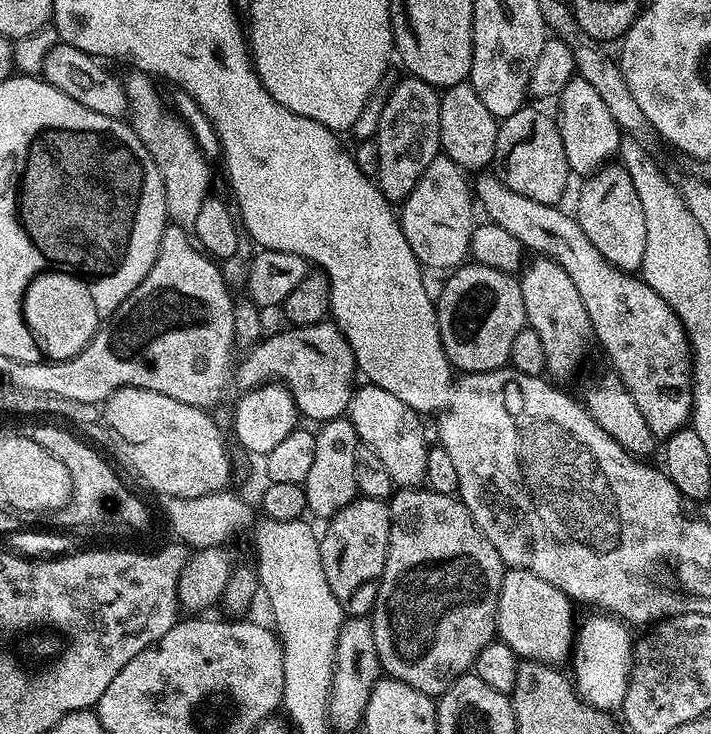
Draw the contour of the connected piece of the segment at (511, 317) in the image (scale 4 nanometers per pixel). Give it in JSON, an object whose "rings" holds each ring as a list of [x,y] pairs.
{"rings":[[[475,262],[457,267],[449,276],[452,277],[445,282],[440,297],[437,295],[434,300],[440,345],[444,347],[448,363],[464,374],[505,367],[514,337],[526,327],[519,279]]]}

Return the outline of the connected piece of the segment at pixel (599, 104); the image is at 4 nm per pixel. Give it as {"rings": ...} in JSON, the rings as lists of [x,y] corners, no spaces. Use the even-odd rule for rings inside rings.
{"rings":[[[573,75],[570,82],[558,97],[560,116],[558,123],[562,134],[562,146],[566,150],[566,162],[573,173],[580,178],[587,178],[599,171],[613,159],[612,156],[621,151],[622,133],[620,127],[610,118],[610,110],[606,110],[606,102],[594,91],[594,86],[586,82],[581,76]]]}

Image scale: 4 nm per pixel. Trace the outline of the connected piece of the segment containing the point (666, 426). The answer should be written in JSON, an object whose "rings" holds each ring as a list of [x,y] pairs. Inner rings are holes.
{"rings":[[[480,174],[477,180],[474,180],[474,196],[480,204],[484,207],[484,212],[489,221],[498,226],[502,226],[502,230],[514,234],[514,238],[518,238],[518,242],[529,253],[535,254],[540,258],[547,258],[556,260],[558,266],[562,266],[562,270],[566,270],[566,274],[570,274],[570,282],[574,282],[574,286],[578,286],[578,294],[582,298],[582,306],[586,306],[588,317],[592,323],[592,330],[595,339],[600,339],[602,347],[608,351],[608,356],[612,359],[611,367],[614,369],[617,376],[619,376],[622,383],[628,387],[628,393],[634,398],[634,402],[638,406],[638,410],[642,410],[642,418],[646,418],[646,426],[650,426],[650,430],[658,438],[667,438],[672,433],[677,432],[679,428],[685,427],[690,420],[690,409],[692,407],[692,390],[690,387],[690,345],[688,343],[688,333],[685,332],[679,318],[674,314],[672,307],[661,298],[648,284],[644,283],[643,279],[637,278],[635,275],[622,272],[619,268],[615,268],[610,262],[606,262],[606,258],[602,258],[602,254],[598,254],[598,250],[594,250],[594,244],[590,242],[590,238],[586,238],[586,234],[582,230],[582,226],[576,221],[575,215],[568,214],[564,216],[563,207],[554,204],[543,204],[542,202],[534,202],[534,198],[526,198],[522,194],[518,194],[514,190],[510,190],[510,186],[506,186],[503,179],[499,175],[484,176],[488,174]]]}

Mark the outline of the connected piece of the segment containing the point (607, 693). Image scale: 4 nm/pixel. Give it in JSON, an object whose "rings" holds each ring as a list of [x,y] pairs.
{"rings":[[[592,614],[596,616],[592,616],[588,621],[585,622],[584,625],[579,625],[578,631],[574,636],[574,656],[576,652],[576,684],[574,680],[574,691],[577,696],[580,697],[581,700],[584,701],[585,704],[592,704],[595,708],[602,708],[605,710],[616,710],[623,705],[624,702],[624,694],[625,690],[628,688],[628,674],[630,671],[630,659],[631,659],[631,648],[633,646],[634,640],[633,637],[628,637],[629,629],[626,627],[625,621],[611,615],[611,614]]]}

